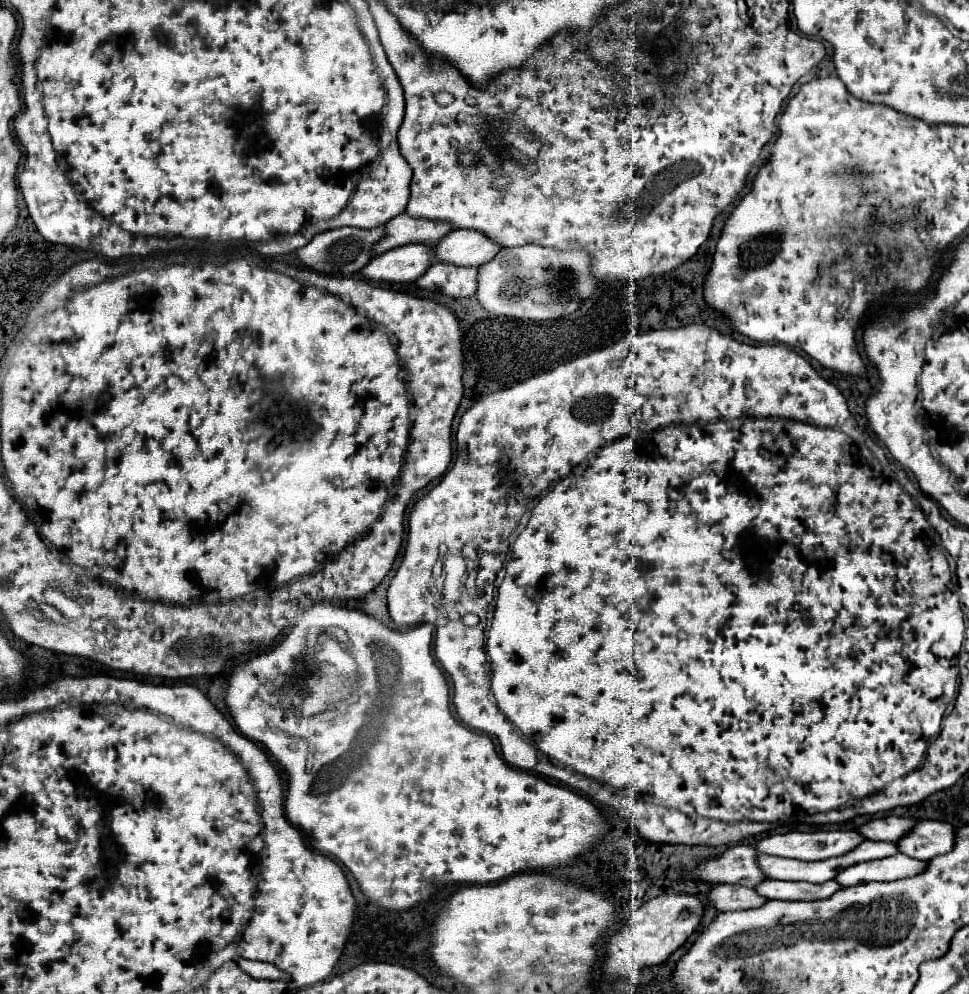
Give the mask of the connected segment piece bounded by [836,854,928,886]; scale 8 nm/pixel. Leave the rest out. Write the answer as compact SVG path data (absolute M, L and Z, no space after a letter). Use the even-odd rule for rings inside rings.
M894 854L878 862L866 862L854 868L850 866L850 870L842 870L842 874L838 874L836 882L840 882L842 886L858 886L874 880L882 880L882 882L902 880L902 878L912 878L916 874L922 874L926 866L928 862L908 858L906 854Z

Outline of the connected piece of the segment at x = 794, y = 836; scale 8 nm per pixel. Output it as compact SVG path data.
M818 830L818 832L788 832L768 836L754 846L764 854L796 858L796 860L826 860L844 856L866 838L858 830Z

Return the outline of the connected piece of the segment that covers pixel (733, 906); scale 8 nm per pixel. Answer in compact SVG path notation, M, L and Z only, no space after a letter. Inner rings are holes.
M718 884L710 890L710 900L714 906L722 912L726 910L746 910L746 908L760 908L768 900L766 896L758 894L754 888L748 886L730 886L730 884Z

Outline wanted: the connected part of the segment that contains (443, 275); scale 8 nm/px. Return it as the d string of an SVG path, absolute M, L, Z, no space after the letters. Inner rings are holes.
M434 262L434 266L430 266L430 270L422 278L418 278L416 284L426 290L440 290L442 294L452 298L472 296L478 288L478 268Z

